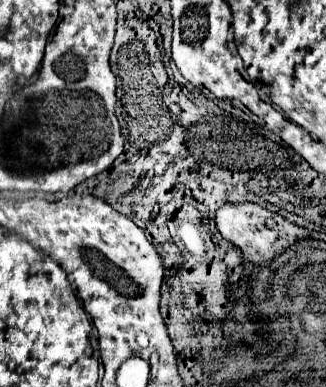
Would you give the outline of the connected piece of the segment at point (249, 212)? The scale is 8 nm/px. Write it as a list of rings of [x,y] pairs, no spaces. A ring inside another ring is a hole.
[[[225,203],[217,209],[215,213],[215,223],[217,223],[217,229],[221,231],[221,235],[231,241],[233,245],[237,245],[245,259],[249,261],[249,265],[245,267],[247,271],[251,271],[253,265],[263,265],[265,261],[269,261],[271,257],[275,257],[281,249],[285,249],[287,245],[283,245],[283,229],[285,227],[293,227],[295,231],[305,231],[301,229],[299,225],[293,225],[289,223],[285,217],[281,217],[279,213],[273,213],[257,203]]]

